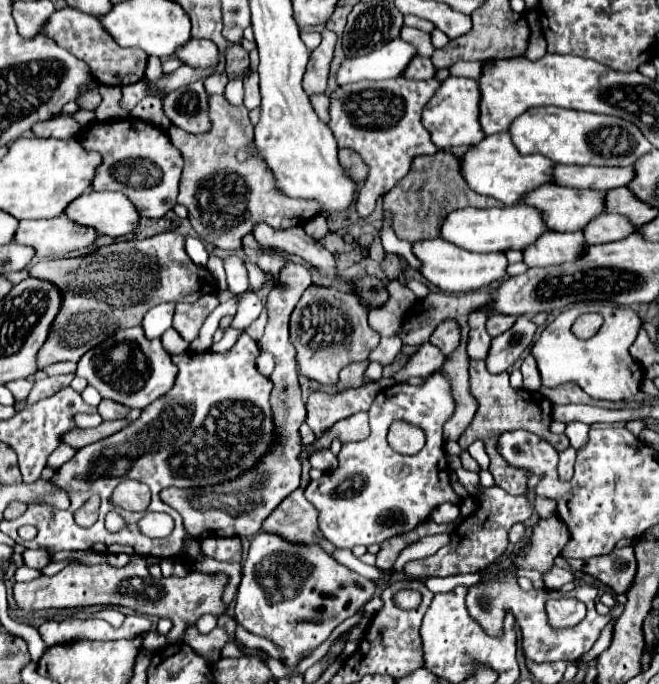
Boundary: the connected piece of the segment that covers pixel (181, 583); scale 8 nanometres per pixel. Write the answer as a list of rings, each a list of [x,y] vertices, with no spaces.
[[[130,557],[130,563],[124,567],[114,565],[80,565],[70,563],[54,577],[38,577],[28,583],[14,585],[14,601],[24,611],[40,611],[40,609],[78,609],[90,605],[120,605],[128,607],[136,613],[152,615],[152,617],[168,617],[173,627],[166,638],[169,644],[181,643],[184,629],[188,623],[196,623],[202,615],[220,615],[224,613],[222,589],[226,585],[226,575],[202,575],[190,571],[186,577],[168,577],[154,579],[148,573],[146,557]]]

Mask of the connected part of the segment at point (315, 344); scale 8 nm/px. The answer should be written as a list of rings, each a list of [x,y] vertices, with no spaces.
[[[310,285],[290,319],[290,341],[298,351],[300,373],[322,385],[334,385],[338,381],[338,373],[350,361],[368,359],[372,349],[380,343],[380,335],[370,329],[366,317],[366,309],[352,293]]]

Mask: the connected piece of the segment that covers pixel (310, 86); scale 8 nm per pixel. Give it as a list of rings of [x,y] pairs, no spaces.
[[[324,29],[322,31],[322,43],[310,53],[310,61],[308,61],[306,75],[304,75],[304,89],[308,95],[324,93],[334,45],[336,45],[336,35],[332,31]]]

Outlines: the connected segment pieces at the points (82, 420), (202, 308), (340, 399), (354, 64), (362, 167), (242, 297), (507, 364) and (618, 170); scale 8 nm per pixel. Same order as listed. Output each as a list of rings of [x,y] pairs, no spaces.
[[[80,413],[78,417],[74,417],[74,423],[78,427],[98,427],[102,423],[102,417],[98,413],[94,413],[94,415],[82,415]]]
[[[210,293],[200,297],[194,303],[176,303],[174,313],[174,329],[184,337],[184,341],[194,341],[198,337],[200,325],[206,321],[206,317],[216,309],[218,295]]]
[[[372,381],[358,389],[346,389],[342,393],[314,391],[306,401],[308,417],[306,423],[320,437],[322,431],[332,427],[336,421],[346,419],[358,411],[368,411],[380,387]]]
[[[402,39],[386,43],[382,49],[372,51],[362,57],[344,59],[336,73],[338,85],[356,83],[362,79],[392,79],[402,75],[410,59],[416,55],[416,49]]]
[[[355,151],[350,158],[340,158],[339,156],[339,161],[345,167],[347,174],[353,177],[357,183],[362,183],[367,177],[368,166]]]
[[[240,293],[240,295],[236,295],[236,299],[238,299],[238,313],[234,315],[234,321],[228,329],[234,328],[238,331],[240,329],[244,331],[244,329],[250,327],[252,321],[258,319],[264,305],[262,305],[262,301],[256,293]]]
[[[518,317],[512,329],[492,339],[490,353],[486,357],[486,367],[492,373],[504,373],[512,369],[512,365],[522,357],[522,353],[530,347],[536,325],[526,317]]]
[[[554,165],[552,181],[574,189],[598,189],[608,191],[624,187],[634,177],[632,167],[578,167],[578,165]]]

